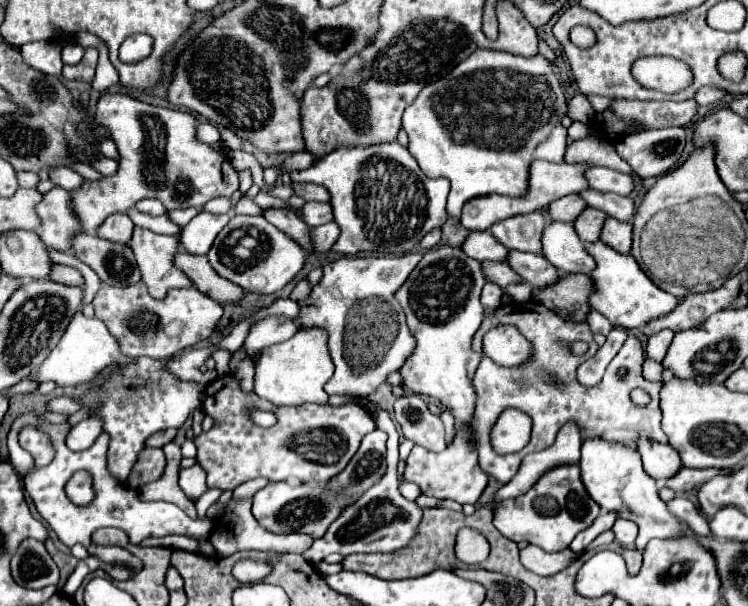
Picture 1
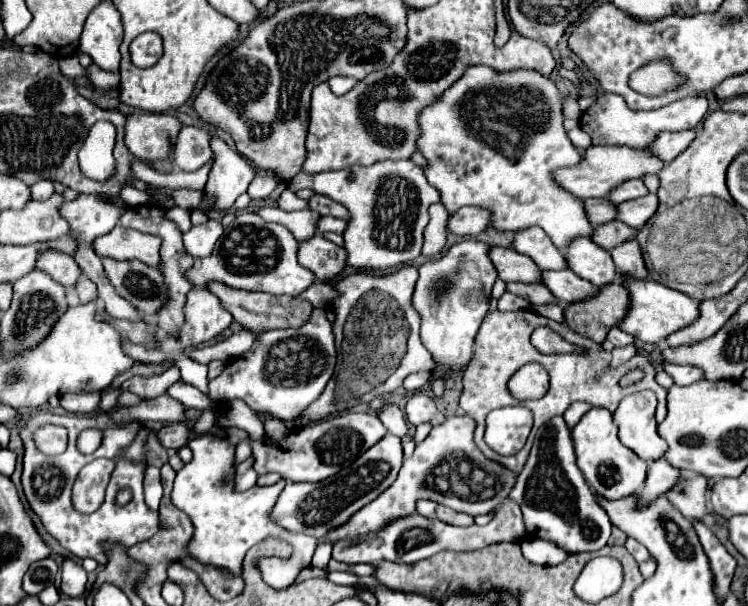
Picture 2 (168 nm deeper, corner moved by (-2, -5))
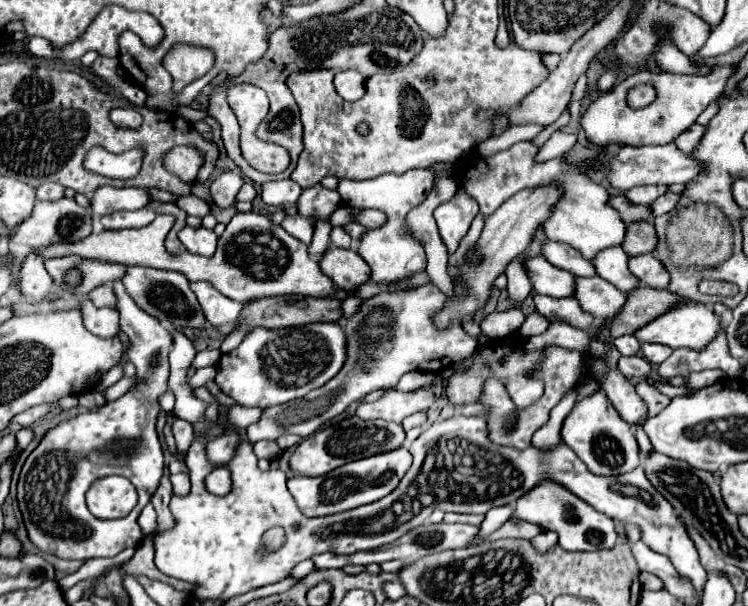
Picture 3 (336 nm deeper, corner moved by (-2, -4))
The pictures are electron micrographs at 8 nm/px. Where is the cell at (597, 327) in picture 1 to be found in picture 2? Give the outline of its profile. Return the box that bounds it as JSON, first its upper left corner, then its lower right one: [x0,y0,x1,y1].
[607,327,633,347]

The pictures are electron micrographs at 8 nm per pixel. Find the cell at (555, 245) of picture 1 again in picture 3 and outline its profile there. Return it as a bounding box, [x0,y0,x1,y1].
[591,246,639,292]

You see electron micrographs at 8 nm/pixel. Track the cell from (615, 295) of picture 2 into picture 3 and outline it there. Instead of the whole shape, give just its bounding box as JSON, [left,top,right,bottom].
[603,286,681,338]

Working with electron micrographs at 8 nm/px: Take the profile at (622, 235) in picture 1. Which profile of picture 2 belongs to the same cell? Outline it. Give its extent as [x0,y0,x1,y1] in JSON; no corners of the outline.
[611,239,649,281]

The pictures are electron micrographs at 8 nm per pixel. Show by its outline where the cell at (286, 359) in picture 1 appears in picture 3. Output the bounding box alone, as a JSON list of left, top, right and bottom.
[217,322,345,408]

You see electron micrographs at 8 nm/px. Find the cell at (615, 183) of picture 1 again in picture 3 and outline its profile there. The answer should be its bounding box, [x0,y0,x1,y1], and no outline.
[625,186,667,204]

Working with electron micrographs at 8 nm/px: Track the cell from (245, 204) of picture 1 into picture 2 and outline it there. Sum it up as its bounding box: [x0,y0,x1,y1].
[257,207,321,241]

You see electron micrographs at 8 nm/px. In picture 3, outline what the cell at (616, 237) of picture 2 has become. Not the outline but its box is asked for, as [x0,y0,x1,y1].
[621,220,657,256]

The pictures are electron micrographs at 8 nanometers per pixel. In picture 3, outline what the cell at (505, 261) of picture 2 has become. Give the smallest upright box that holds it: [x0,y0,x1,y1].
[525,256,575,298]

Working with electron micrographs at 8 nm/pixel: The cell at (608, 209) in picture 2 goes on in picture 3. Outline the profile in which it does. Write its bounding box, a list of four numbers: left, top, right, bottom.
[609,194,651,224]

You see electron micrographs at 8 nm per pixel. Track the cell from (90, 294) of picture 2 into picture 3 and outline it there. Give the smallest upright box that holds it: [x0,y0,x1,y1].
[87,284,115,306]

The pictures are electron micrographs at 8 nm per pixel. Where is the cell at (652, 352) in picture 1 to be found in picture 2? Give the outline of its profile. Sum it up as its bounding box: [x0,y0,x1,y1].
[663,363,705,385]

